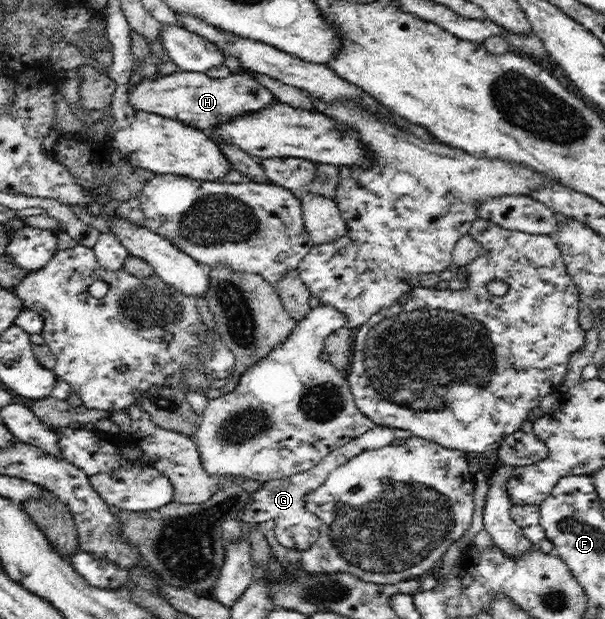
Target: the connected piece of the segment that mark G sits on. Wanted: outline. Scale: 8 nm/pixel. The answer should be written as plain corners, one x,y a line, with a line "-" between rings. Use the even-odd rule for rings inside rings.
375,424
373,429
366,431
359,438
353,439
328,454
326,458
318,465
312,467
312,469
261,484
258,491
252,495
251,500
246,504
240,519
244,522
248,521
252,525
270,520
275,521
274,532
282,546
288,549
308,549
319,538
321,519
304,508
305,496
316,487
320,487
326,481
326,477
328,477
328,473
332,469
345,464
355,455
366,450
375,450
388,445
395,438
406,439
412,435
413,433
409,429
394,429
394,427
384,427
384,425

